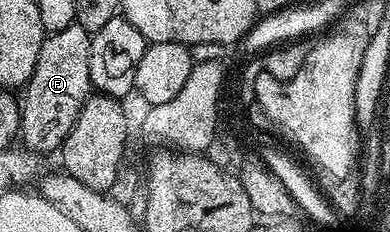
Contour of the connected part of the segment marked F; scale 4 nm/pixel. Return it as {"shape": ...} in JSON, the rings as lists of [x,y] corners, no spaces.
{"shape":[[[77,24],[44,37],[37,68],[33,68],[33,76],[22,91],[23,98],[21,94],[18,137],[21,142],[23,138],[26,149],[47,156],[50,150],[58,151],[65,136],[69,136],[69,128],[73,128],[81,108],[93,93],[89,80],[90,47],[91,35]]]}

